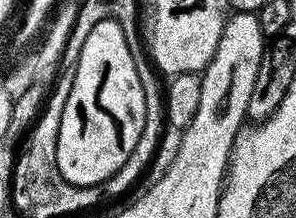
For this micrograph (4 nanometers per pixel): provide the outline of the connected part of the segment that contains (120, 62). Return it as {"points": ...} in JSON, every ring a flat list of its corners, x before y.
{"points":[[113,20,102,21,89,31,85,47,77,59,77,69,70,74,71,89,66,90,67,102,61,111,61,123,55,134,57,147,57,167,64,181,70,185,100,185,109,180,121,166,126,165,141,131,145,127,145,91,125,39,125,31]]}

